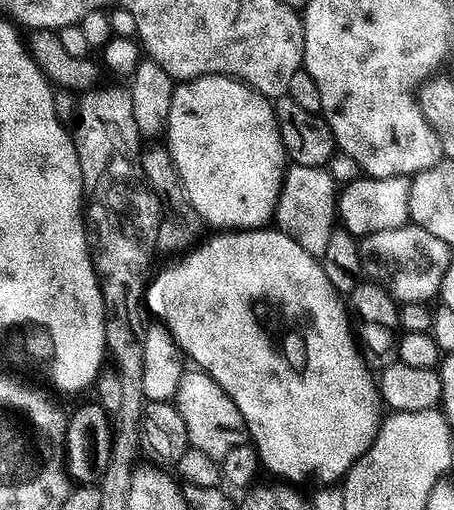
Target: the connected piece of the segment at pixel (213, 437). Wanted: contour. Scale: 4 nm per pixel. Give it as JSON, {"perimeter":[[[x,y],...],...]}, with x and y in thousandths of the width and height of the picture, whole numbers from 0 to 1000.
{"perimeter":[[[447,727],[421,729],[399,729],[383,776],[390,814],[405,831],[414,871],[465,896],[496,896],[507,884],[515,884],[515,876],[540,871],[546,857],[533,806],[524,806],[515,782],[507,782],[507,775],[489,767],[485,753],[463,733]]]}

